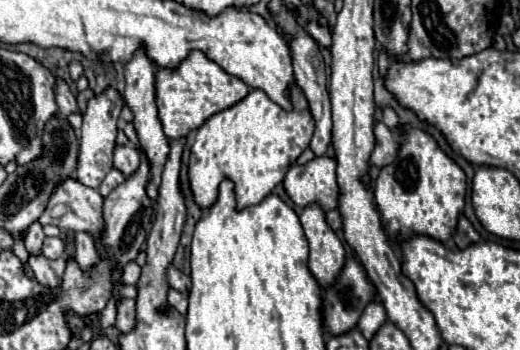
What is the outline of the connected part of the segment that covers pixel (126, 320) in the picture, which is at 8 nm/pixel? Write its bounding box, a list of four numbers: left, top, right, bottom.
[115,299,135,331]

